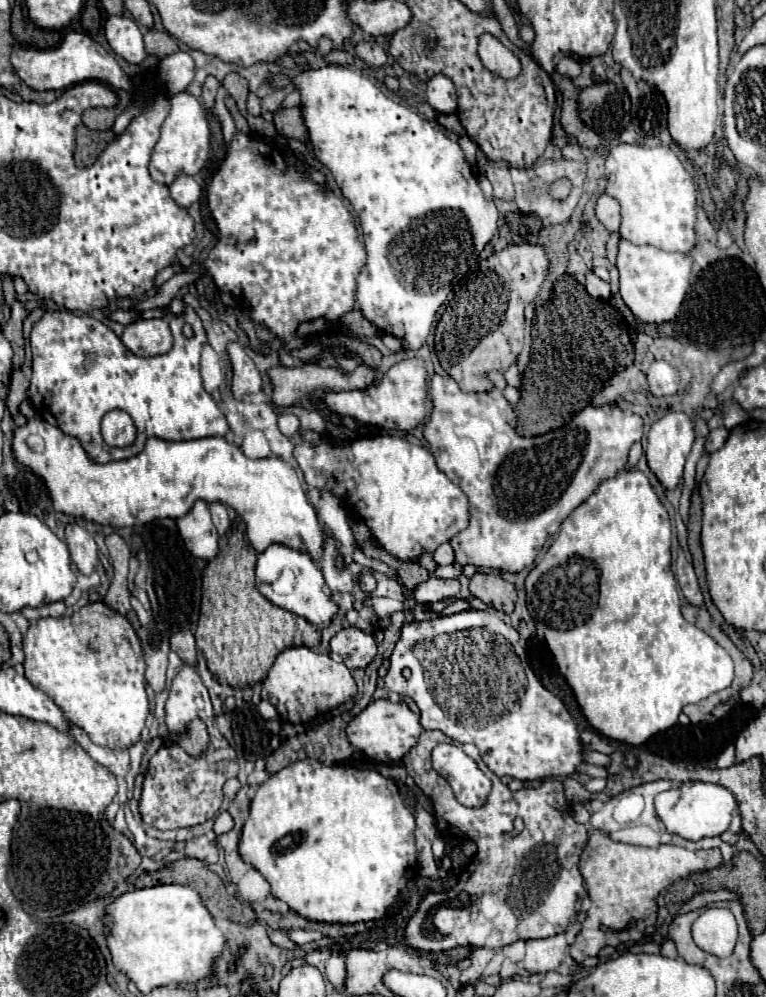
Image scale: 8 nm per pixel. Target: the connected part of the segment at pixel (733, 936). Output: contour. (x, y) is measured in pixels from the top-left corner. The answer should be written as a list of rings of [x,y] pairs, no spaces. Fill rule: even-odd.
[[[711,907],[693,923],[693,939],[698,947],[717,957],[728,957],[738,940],[738,927],[727,908]]]

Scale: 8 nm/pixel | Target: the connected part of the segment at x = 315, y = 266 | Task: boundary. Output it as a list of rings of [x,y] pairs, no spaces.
[[[237,133],[233,137],[231,147],[227,151],[227,157],[223,159],[223,163],[213,173],[213,177],[211,177],[209,185],[207,185],[207,201],[209,201],[209,207],[211,207],[213,219],[217,221],[217,227],[219,227],[219,241],[217,241],[215,249],[209,253],[207,261],[205,261],[205,271],[215,279],[215,285],[219,287],[219,291],[231,293],[231,295],[243,295],[243,299],[245,299],[243,303],[249,309],[251,319],[261,323],[261,325],[265,325],[265,327],[269,327],[273,333],[277,333],[287,343],[287,347],[293,351],[293,355],[297,355],[301,359],[307,359],[307,361],[313,361],[313,357],[323,349],[323,345],[305,345],[307,343],[305,337],[307,335],[325,333],[332,328],[337,329],[335,324],[330,324],[331,321],[335,323],[343,313],[347,313],[349,309],[355,307],[357,275],[359,275],[359,271],[361,271],[361,267],[365,263],[365,249],[363,249],[363,245],[357,239],[357,229],[353,225],[353,217],[351,217],[349,209],[333,193],[321,191],[319,187],[325,187],[325,175],[323,173],[319,173],[317,169],[311,169],[311,167],[307,167],[305,173],[293,169],[293,167],[289,167],[285,163],[283,151],[269,149],[269,145],[265,145],[261,141],[255,141],[253,137],[243,135],[243,133]]]

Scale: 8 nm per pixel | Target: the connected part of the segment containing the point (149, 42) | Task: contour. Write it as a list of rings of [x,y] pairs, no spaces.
[[[149,29],[145,33],[145,47],[149,55],[155,55],[157,59],[163,59],[175,51],[179,51],[175,39],[169,33],[161,33],[157,29]]]

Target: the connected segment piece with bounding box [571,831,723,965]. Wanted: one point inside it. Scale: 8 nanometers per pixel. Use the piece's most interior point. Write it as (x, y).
(623, 881)

